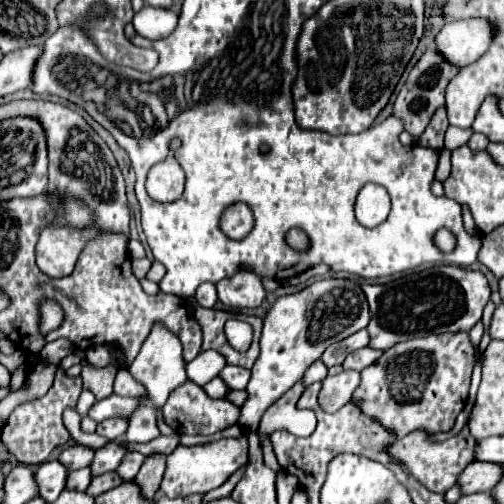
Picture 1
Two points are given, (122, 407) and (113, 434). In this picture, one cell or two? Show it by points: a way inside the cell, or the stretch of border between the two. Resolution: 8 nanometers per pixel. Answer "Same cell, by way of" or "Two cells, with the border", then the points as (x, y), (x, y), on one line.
Two cells, with the border (97, 423), (103, 422), (104, 420), (110, 418), (117, 417), (119, 419), (129, 419)

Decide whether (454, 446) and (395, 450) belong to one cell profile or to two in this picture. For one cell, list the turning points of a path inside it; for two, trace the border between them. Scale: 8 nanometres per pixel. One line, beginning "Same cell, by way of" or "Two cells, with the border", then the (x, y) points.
Same cell, by way of (422, 452)

